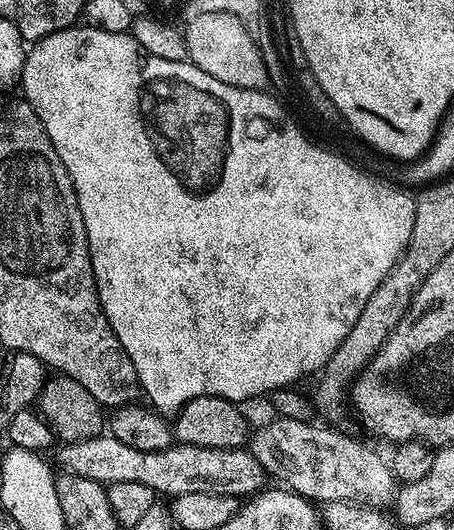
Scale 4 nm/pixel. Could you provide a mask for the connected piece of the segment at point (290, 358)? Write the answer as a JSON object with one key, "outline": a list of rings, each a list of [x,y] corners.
{"outline":[[[93,25],[82,26],[65,27],[63,31],[57,31],[48,37],[37,40],[31,46],[34,48],[26,51],[26,62],[22,64],[20,76],[20,88],[22,87],[23,91],[21,94],[26,102],[32,105],[36,117],[40,117],[56,153],[60,153],[60,161],[64,161],[64,169],[68,169],[68,173],[72,177],[78,194],[80,217],[84,217],[84,229],[90,246],[90,260],[100,305],[104,309],[104,317],[108,317],[108,325],[112,325],[112,333],[116,333],[120,345],[124,345],[124,353],[128,353],[128,357],[132,357],[132,365],[136,365],[136,377],[142,386],[142,395],[150,398],[147,399],[149,406],[162,413],[177,413],[190,399],[209,395],[230,399],[231,402],[238,405],[242,403],[241,399],[254,399],[257,395],[266,394],[269,396],[273,392],[297,384],[294,383],[297,379],[302,379],[305,375],[312,374],[313,371],[321,372],[329,358],[332,357],[332,353],[336,353],[336,349],[340,349],[340,341],[344,341],[344,337],[348,337],[352,325],[356,325],[356,317],[360,317],[364,305],[368,305],[368,297],[372,297],[372,293],[376,293],[376,285],[380,285],[380,281],[384,281],[384,277],[388,277],[390,270],[397,265],[398,259],[406,252],[408,241],[414,236],[412,225],[414,224],[415,196],[413,194],[410,196],[409,190],[398,185],[391,185],[366,171],[365,175],[360,168],[353,167],[346,160],[349,158],[343,157],[341,154],[329,151],[328,154],[322,155],[322,151],[314,151],[314,147],[310,147],[310,143],[306,143],[306,139],[302,139],[302,135],[298,135],[301,129],[285,108],[274,107],[275,96],[269,90],[253,91],[224,85],[224,81],[216,81],[216,77],[208,77],[208,73],[204,73],[204,69],[200,69],[192,62],[164,61],[164,57],[152,57],[134,40],[133,34],[108,33]]]}

